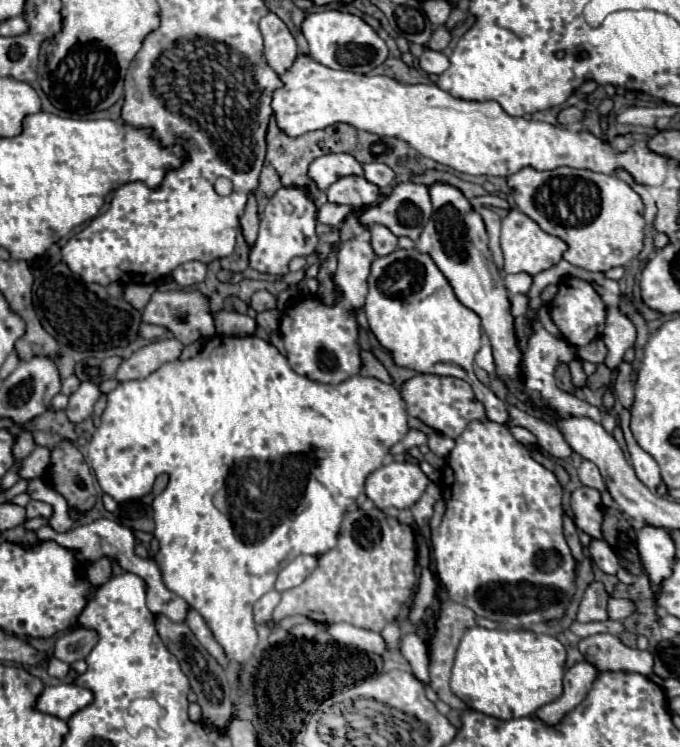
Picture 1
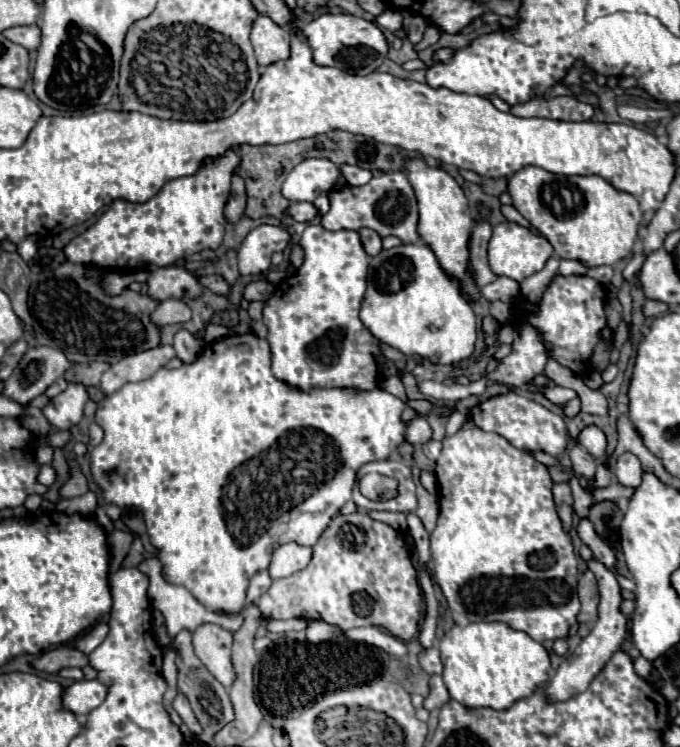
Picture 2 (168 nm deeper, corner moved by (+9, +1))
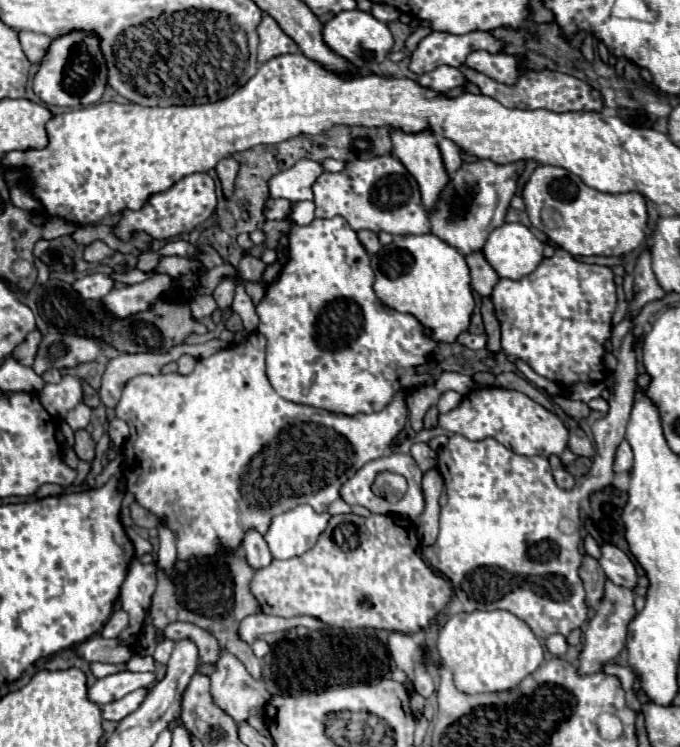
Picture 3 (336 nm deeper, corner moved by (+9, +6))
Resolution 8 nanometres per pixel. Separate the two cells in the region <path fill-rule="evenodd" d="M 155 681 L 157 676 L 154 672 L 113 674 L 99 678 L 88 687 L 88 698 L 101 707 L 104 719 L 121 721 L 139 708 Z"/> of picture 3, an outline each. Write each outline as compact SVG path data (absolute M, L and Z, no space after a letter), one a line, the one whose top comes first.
M125 671L106 678L99 678L93 686L88 687L88 698L100 707L119 700L141 688L150 689L157 681L154 672Z
M141 688L126 694L125 697L119 700L104 704L103 707L101 707L102 717L106 720L121 721L125 716L129 716L129 714L139 708L139 705L144 702L147 694L148 689Z

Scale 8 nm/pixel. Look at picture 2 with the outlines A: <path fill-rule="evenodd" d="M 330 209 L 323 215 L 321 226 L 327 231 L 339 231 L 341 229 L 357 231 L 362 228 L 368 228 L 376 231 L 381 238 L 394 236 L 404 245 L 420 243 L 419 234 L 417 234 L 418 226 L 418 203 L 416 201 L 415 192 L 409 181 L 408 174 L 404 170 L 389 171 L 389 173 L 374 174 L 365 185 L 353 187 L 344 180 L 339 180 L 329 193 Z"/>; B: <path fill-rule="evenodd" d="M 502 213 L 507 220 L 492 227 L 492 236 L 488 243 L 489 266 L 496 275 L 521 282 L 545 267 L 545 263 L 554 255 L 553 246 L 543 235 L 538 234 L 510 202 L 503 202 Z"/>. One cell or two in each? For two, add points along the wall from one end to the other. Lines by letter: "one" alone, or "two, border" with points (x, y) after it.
A: one
B: two, border (506, 221), (517, 222), (537, 234)

